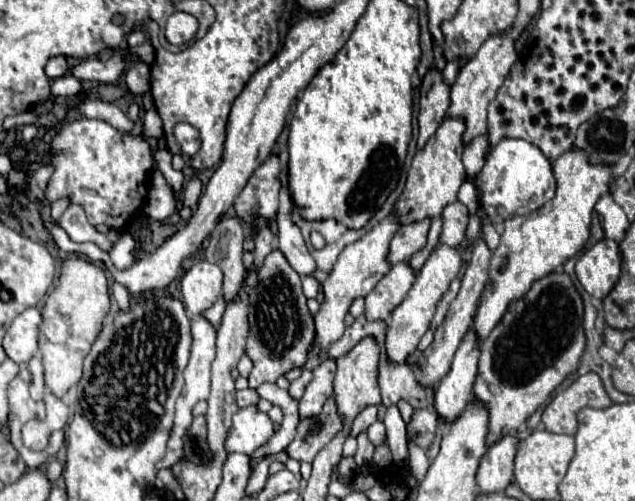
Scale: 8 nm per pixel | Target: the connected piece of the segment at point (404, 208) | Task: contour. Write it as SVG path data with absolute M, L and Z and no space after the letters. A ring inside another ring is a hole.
M448 118L440 124L436 134L426 142L426 146L416 152L412 160L412 168L408 172L406 186L396 202L394 216L398 224L410 224L410 222L420 222L426 218L434 218L442 212L442 208L450 202L456 200L458 188L460 188L460 178L462 182L466 180L466 170L462 164L462 132L464 132L464 122L456 118Z

